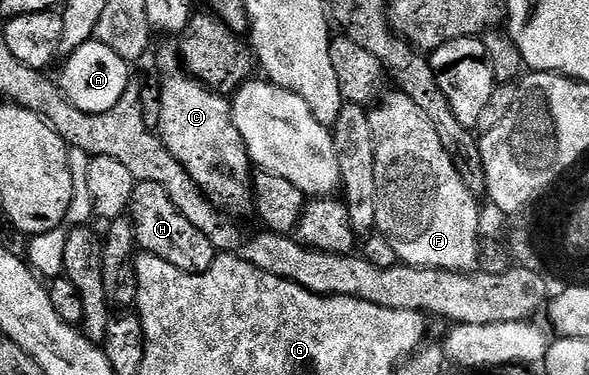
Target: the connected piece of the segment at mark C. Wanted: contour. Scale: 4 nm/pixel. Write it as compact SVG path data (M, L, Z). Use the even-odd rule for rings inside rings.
M165 46L157 54L157 66L165 79L160 79L161 111L156 129L162 144L183 164L202 194L212 200L218 210L230 216L242 216L254 209L253 180L255 167L233 123L233 108L228 97L202 86L190 78L179 65L176 49Z

